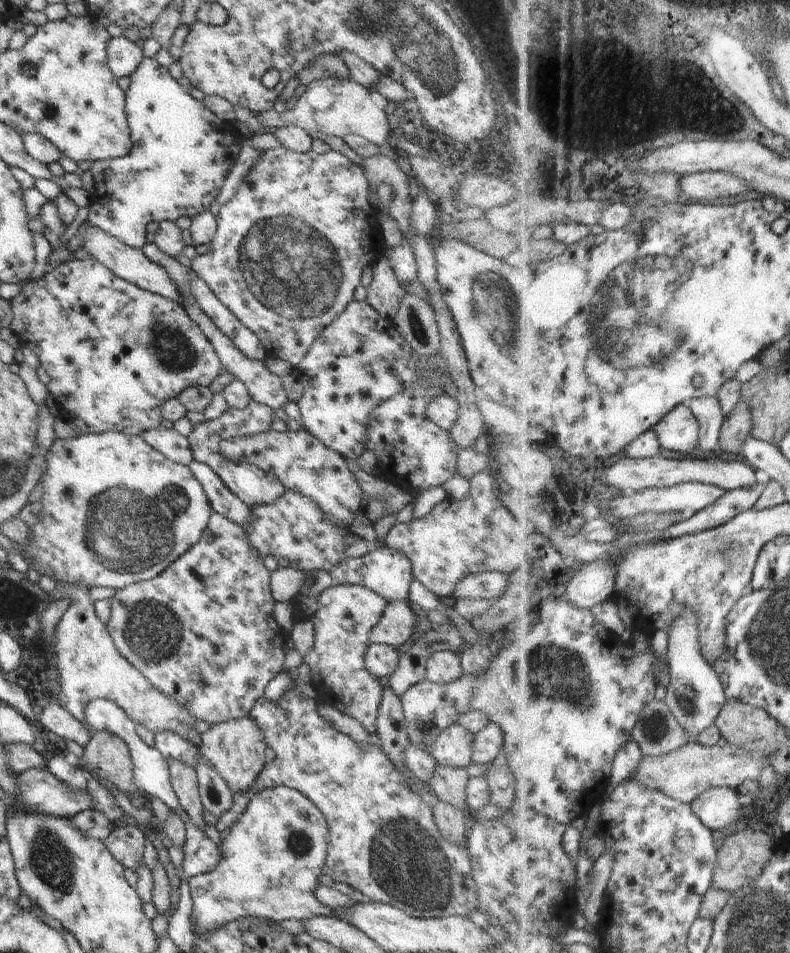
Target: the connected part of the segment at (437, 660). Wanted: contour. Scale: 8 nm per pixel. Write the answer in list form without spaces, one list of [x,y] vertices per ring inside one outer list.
[[[436,651],[425,662],[426,680],[443,685],[464,674],[461,658],[452,651]]]

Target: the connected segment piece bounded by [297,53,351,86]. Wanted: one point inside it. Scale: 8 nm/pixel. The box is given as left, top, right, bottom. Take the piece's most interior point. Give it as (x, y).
(331, 65)

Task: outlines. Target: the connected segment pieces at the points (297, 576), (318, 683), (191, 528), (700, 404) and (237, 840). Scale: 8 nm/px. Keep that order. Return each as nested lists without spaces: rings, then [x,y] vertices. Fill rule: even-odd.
[[[292,566],[278,567],[271,572],[270,588],[275,602],[294,602],[295,597],[311,583],[311,574]]]
[[[338,583],[323,590],[317,599],[318,610],[309,616],[315,628],[314,646],[303,656],[303,662],[310,666],[311,686],[318,693],[317,701],[344,709],[350,717],[361,723],[367,733],[372,734],[376,732],[375,722],[385,689],[380,685],[379,678],[366,668],[365,654],[370,644],[370,631],[378,624],[388,601],[366,587],[346,583]]]
[[[85,431],[73,439],[56,439],[49,450],[48,470],[44,478],[45,494],[42,501],[42,520],[30,527],[31,543],[26,546],[31,558],[26,561],[30,567],[34,567],[40,574],[48,575],[56,582],[68,582],[68,584],[84,583],[88,588],[102,586],[120,590],[125,586],[147,581],[157,577],[171,562],[180,558],[188,549],[196,544],[203,535],[208,521],[214,512],[210,501],[202,488],[199,480],[192,471],[183,464],[175,463],[166,458],[161,452],[152,448],[142,437],[130,436],[124,433],[86,433]]]
[[[697,397],[689,403],[701,422],[700,452],[720,453],[721,432],[727,416],[719,397]]]
[[[274,787],[256,793],[244,809],[244,812],[239,816],[238,820],[232,823],[232,826],[221,834],[221,843],[219,848],[222,851],[221,859],[218,866],[209,873],[190,877],[188,884],[193,902],[193,911],[191,913],[192,923],[195,924],[197,931],[211,931],[213,928],[226,924],[228,921],[239,919],[240,917],[251,916],[260,919],[268,919],[269,921],[282,922],[290,918],[307,921],[314,917],[336,917],[335,910],[332,907],[326,906],[319,901],[315,895],[315,890],[326,881],[323,879],[323,866],[327,857],[327,846],[329,845],[329,826],[323,812],[307,797],[298,790],[290,787]]]

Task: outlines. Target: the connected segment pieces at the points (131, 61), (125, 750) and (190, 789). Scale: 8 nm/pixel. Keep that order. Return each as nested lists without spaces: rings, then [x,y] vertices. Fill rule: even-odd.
[[[112,37],[109,40],[107,48],[108,68],[114,76],[122,78],[123,83],[138,68],[143,58],[142,48],[139,48],[134,41],[130,41],[126,37]]]
[[[112,731],[93,732],[80,760],[82,769],[88,774],[109,780],[134,802],[142,802],[143,795],[133,775],[130,749],[117,734]]]
[[[166,757],[165,761],[169,766],[171,787],[182,805],[181,813],[183,816],[188,817],[192,824],[204,830],[203,804],[199,795],[199,784],[195,768],[188,766],[181,760],[170,757]]]

